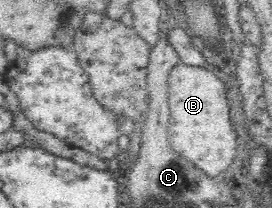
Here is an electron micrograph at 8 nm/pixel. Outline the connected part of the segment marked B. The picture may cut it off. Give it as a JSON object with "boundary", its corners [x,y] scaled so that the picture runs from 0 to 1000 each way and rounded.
{"boundary":[[[651,313],[621,351],[621,514],[636,591],[621,611],[621,678],[636,716],[776,851],[835,822],[871,745],[871,716],[835,678],[849,668],[857,611],[827,399],[783,341],[746,322]]]}

